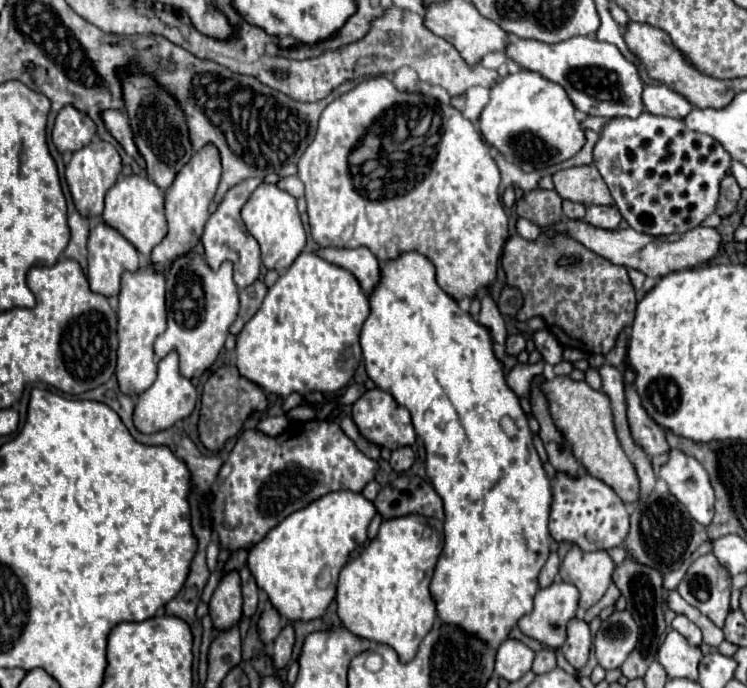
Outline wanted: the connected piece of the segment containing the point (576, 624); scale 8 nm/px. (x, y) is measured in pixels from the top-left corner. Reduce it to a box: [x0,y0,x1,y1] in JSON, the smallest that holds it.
[561,618,593,670]

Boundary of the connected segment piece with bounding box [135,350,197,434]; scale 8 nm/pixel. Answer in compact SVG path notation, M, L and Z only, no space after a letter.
M173 350L165 358L159 360L159 374L157 374L157 380L153 382L153 386L137 396L135 426L143 434L151 434L151 432L157 432L157 430L171 428L175 422L187 418L193 412L195 402L197 402L197 390L195 390L195 386L191 384L189 378L181 376L181 372L179 372L179 356Z

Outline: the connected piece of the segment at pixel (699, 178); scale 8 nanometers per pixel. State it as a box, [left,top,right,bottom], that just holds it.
[593,112,729,236]

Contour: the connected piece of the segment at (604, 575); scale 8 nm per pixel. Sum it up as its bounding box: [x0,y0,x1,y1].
[561,546,615,610]

